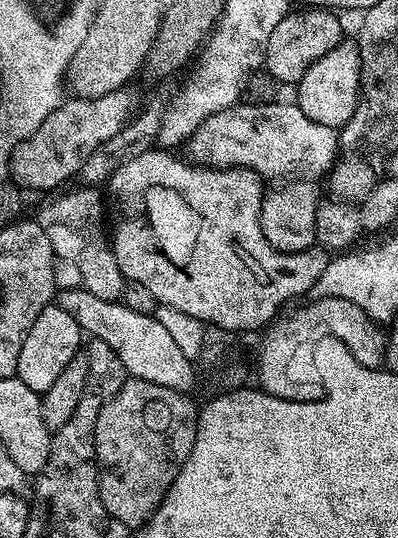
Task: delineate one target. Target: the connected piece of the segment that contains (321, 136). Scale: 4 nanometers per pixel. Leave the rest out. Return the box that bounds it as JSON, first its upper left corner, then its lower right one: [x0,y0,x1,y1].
[186,101,338,181]

